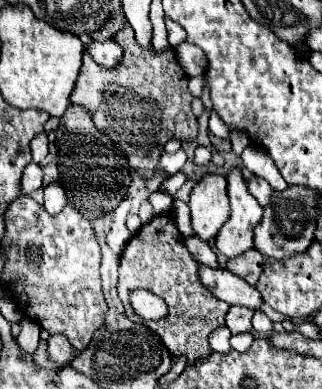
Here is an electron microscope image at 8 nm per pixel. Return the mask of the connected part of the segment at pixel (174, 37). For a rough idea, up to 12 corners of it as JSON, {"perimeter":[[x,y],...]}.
{"perimeter":[[166,17],[168,43],[172,47],[186,41],[182,25]]}

